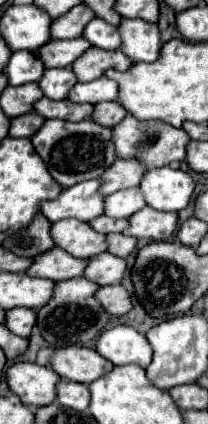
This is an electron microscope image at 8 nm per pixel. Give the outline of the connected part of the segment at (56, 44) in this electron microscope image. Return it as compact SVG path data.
M84 37L70 39L70 41L52 39L38 53L40 53L40 57L44 57L46 67L70 67L90 47L92 47L92 43Z

